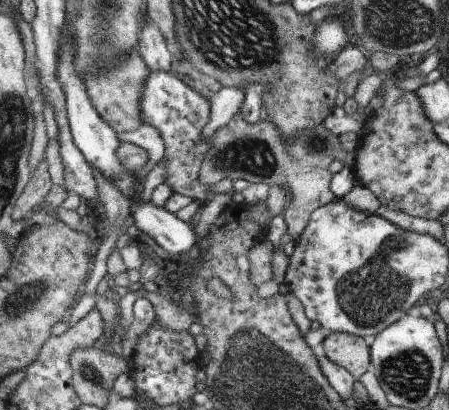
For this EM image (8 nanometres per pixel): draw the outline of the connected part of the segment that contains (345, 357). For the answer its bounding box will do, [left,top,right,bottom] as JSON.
[322,332,372,379]

